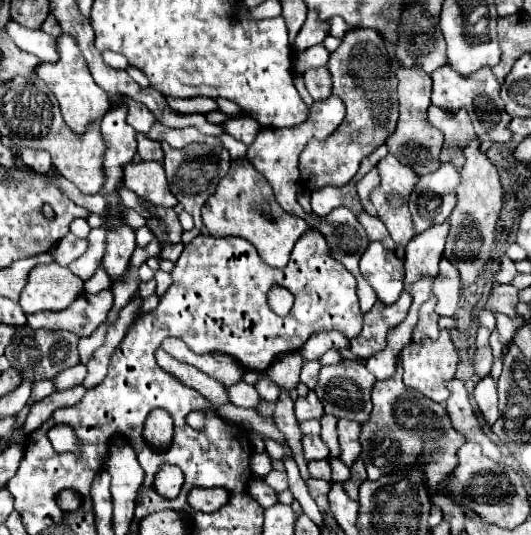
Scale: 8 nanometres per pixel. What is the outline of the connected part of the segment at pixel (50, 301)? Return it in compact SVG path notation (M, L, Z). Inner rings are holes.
M57 263L33 267L25 289L21 291L23 311L63 311L83 293L83 281L75 277L67 267Z

